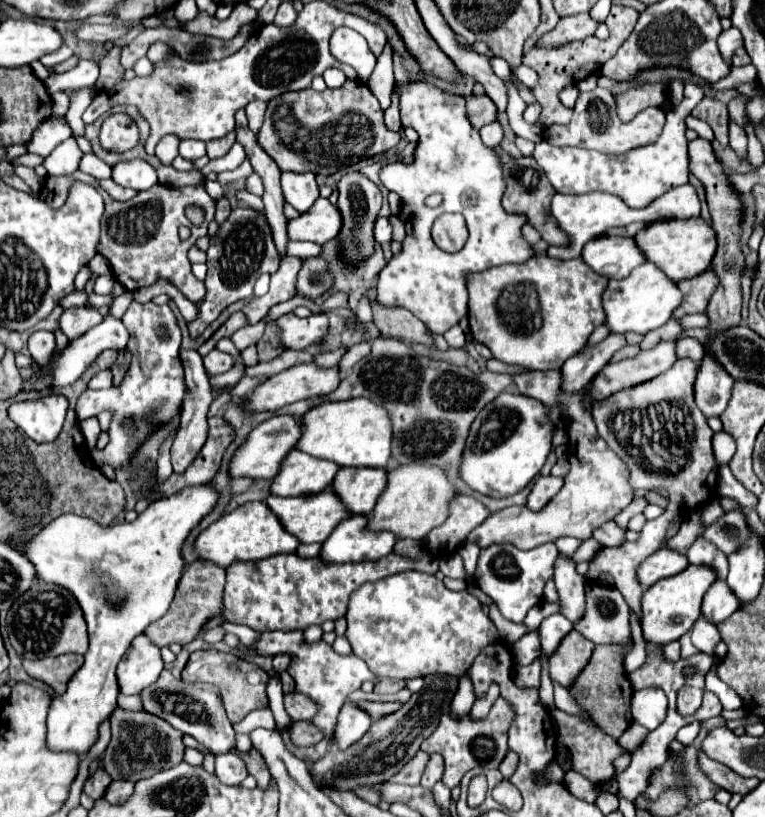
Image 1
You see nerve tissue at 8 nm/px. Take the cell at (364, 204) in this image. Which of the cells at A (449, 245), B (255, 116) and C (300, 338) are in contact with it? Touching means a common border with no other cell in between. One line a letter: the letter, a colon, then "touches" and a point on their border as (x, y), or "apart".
A: apart
B: apart
C: apart

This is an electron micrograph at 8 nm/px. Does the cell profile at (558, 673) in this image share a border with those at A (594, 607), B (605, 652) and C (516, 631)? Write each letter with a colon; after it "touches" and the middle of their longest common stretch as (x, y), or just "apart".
A: touches (584, 636)
B: touches (583, 669)
C: apart

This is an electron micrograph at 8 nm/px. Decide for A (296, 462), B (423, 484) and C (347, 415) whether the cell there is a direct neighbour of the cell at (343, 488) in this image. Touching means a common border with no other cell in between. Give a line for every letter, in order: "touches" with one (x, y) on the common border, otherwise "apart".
A: touches (333, 477)
B: touches (382, 492)
C: touches (363, 466)

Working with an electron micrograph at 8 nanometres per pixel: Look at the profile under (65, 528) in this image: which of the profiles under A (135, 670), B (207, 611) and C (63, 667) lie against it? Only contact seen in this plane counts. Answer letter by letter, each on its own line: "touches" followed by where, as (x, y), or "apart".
A: touches (121, 659)
B: touches (171, 601)
C: touches (71, 677)

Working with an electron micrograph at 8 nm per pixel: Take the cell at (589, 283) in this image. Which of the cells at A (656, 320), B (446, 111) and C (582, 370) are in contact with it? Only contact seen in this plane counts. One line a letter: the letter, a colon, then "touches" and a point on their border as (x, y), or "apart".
A: touches (601, 303)
B: touches (487, 269)
C: touches (574, 354)

